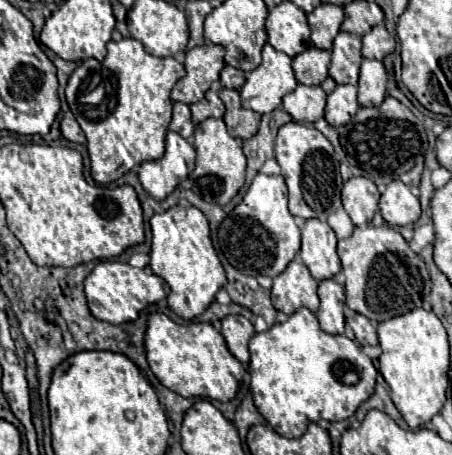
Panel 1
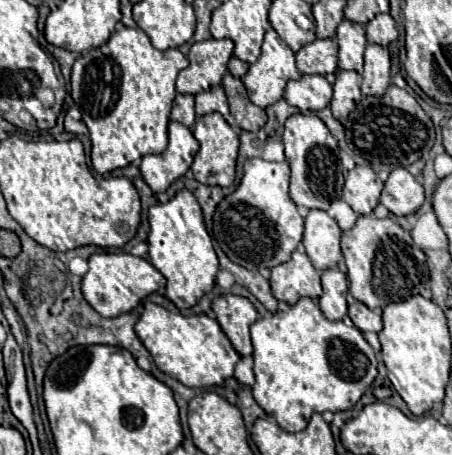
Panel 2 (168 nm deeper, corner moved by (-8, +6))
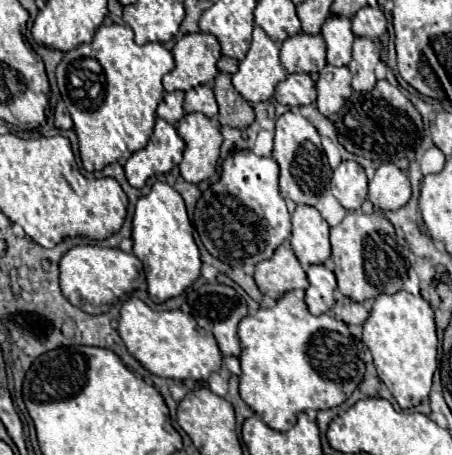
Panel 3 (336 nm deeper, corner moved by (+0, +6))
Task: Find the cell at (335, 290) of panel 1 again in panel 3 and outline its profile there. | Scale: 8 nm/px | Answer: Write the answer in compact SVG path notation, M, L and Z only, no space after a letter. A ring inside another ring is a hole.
M310 265L306 271L310 287L306 289L306 305L312 315L328 313L334 305L334 289L336 289L336 277L330 269L324 265Z

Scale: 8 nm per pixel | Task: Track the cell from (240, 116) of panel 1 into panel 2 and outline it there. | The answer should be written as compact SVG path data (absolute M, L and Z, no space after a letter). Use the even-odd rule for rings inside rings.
M230 73L224 75L222 79L222 87L228 95L228 103L230 103L230 113L236 119L238 127L244 131L258 131L264 127L266 123L266 111L258 105L254 105L248 99L248 91L242 85L242 81Z

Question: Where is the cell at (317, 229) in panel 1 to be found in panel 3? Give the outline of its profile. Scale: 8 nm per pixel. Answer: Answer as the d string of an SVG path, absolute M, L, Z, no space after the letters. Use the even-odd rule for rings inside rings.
M298 205L292 213L292 249L304 269L330 257L330 225L310 205Z

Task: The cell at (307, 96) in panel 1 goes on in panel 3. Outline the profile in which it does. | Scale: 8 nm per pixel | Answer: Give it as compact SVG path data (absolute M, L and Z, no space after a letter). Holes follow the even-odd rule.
M288 75L282 83L276 85L274 93L276 101L288 107L300 107L300 105L310 105L316 101L316 83L312 81L310 75Z

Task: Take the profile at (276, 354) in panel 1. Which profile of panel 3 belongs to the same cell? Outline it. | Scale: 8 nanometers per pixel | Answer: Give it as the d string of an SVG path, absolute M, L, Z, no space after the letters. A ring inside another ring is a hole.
M286 293L272 309L258 309L254 317L244 317L238 325L238 337L242 343L240 395L264 419L264 423L276 431L292 429L298 413L306 409L320 411L344 403L360 385L366 371L360 351L362 345L350 335L348 325L330 315L314 317L308 311L308 305L294 293Z

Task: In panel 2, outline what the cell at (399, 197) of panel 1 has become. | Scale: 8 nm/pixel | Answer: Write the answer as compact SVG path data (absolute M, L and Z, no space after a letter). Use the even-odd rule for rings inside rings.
M396 167L384 183L380 203L394 215L410 215L424 203L424 189L408 169Z

